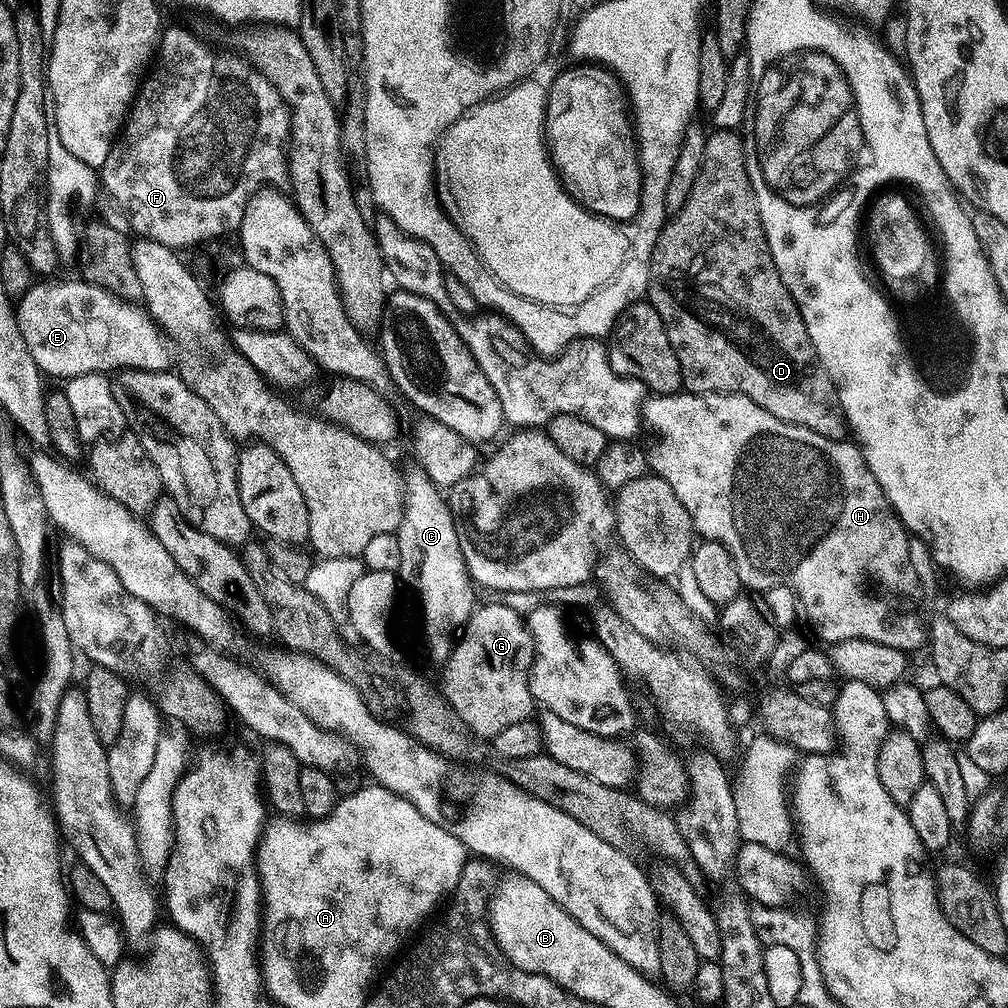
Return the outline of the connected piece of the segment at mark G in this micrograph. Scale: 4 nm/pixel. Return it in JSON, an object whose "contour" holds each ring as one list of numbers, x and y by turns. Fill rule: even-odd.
{"contour":[[484,604,473,608,472,616,462,629,460,641,455,641,443,661,444,673,440,676,438,691,445,702,456,711,458,718,466,722,466,726,477,738,491,738,502,734,506,726,514,726,514,722,522,722,533,715,534,701,528,685,528,673,532,671,532,658,536,655,532,635,525,617,519,616,508,604]]}

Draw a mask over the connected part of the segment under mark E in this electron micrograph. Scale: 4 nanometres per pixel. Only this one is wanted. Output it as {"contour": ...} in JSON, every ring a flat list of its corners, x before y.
{"contour":[[56,278,45,279,48,280,45,282,45,284,40,284,40,282,33,283,31,290,29,290,25,296,19,297,18,303,14,308,16,313,15,323,19,327,19,332,26,342,28,349,30,350,30,354,34,358,34,362,40,367,40,371,45,377,61,376,61,381,67,382,69,380,73,380,75,376,81,376,82,374,94,374,95,372,116,374,121,370,135,370,137,372,150,372,155,374,158,372,163,372,169,367,169,345,166,343,166,337,163,331,161,331,161,329,158,327,156,321,148,315,147,311,145,311,145,309,141,307,139,303,130,300,123,300,121,296,115,296,112,292,106,291,106,289,104,289,102,286,98,286,96,283,87,278,79,278,80,280,52,279]]}

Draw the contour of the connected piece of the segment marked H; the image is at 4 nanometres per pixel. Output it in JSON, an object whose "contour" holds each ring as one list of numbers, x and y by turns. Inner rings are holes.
{"contour":[[681,390,675,396,649,395,642,404,642,424,645,429,648,427,656,435,652,448,647,449,649,469,666,482,670,482,670,490,678,494,678,502,682,502,682,506,686,506,686,514,690,514,695,535,704,540,717,540,730,550,738,566,741,585,748,587,749,584,750,587,756,588,760,580,766,579,767,576,777,576,775,579,779,583,787,584,796,591,803,615,805,612,812,619,817,634,822,639,829,640,829,645,837,645,846,639,868,639,870,642,884,643,901,650,925,647,926,632,916,632,916,628,912,628,912,612,904,612,908,604,916,603,913,600,904,600,904,604,896,608,896,600,892,600,896,592,900,592,900,596,908,596,908,588,912,588,912,572,908,572,908,568,914,563,914,557,908,549,909,533,892,508,892,503,886,498,882,486,878,486,870,466,864,461,864,456,855,443,831,440,809,428,782,422,782,418,774,418,770,410,758,406,758,402,737,392],[876,584,880,584,880,588,892,588,892,592,868,592,868,588,876,588]]}

